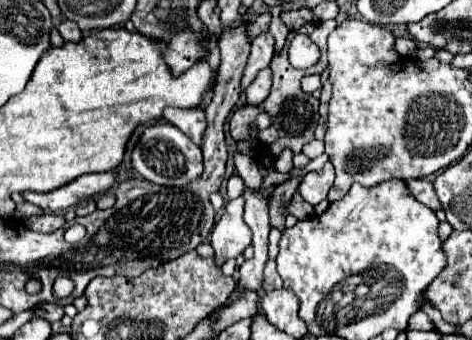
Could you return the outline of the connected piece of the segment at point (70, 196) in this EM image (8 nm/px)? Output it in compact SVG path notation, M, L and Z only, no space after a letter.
M105 171L105 173L87 173L77 177L75 181L53 189L51 193L35 193L35 191L27 191L21 193L25 201L41 207L43 211L49 213L59 213L65 211L69 207L75 207L77 203L89 199L89 197L99 197L105 191L109 191L115 185L115 173Z

